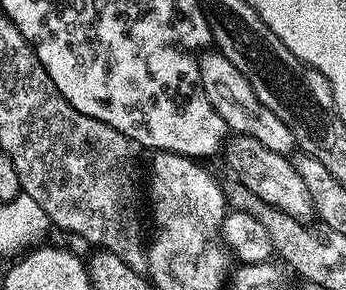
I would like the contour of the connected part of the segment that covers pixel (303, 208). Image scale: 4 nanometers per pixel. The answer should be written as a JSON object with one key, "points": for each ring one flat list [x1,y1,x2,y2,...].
{"points":[[238,133,226,141,224,154,230,168,239,174,238,179,241,183,267,204,300,218,312,215,311,199,305,182,301,182,301,174,297,174,294,163,284,153,269,150,269,146,263,146,257,138]]}

